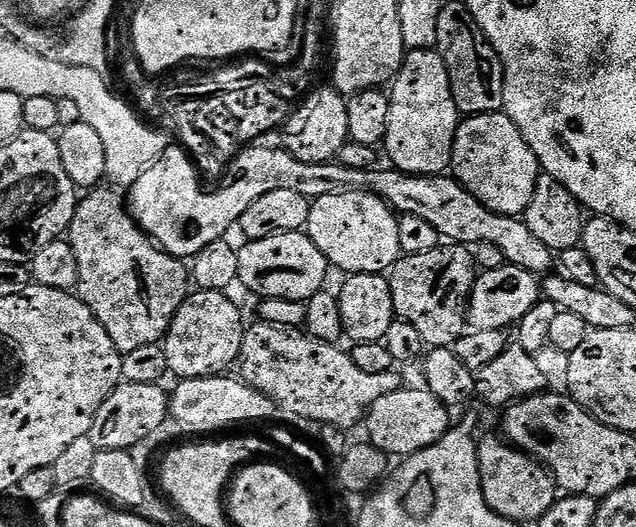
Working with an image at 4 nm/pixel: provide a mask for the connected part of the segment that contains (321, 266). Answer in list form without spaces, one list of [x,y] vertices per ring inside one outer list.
[[[294,230],[268,238],[247,240],[239,246],[239,282],[247,285],[260,299],[288,298],[306,303],[327,283],[329,263],[306,233]]]

